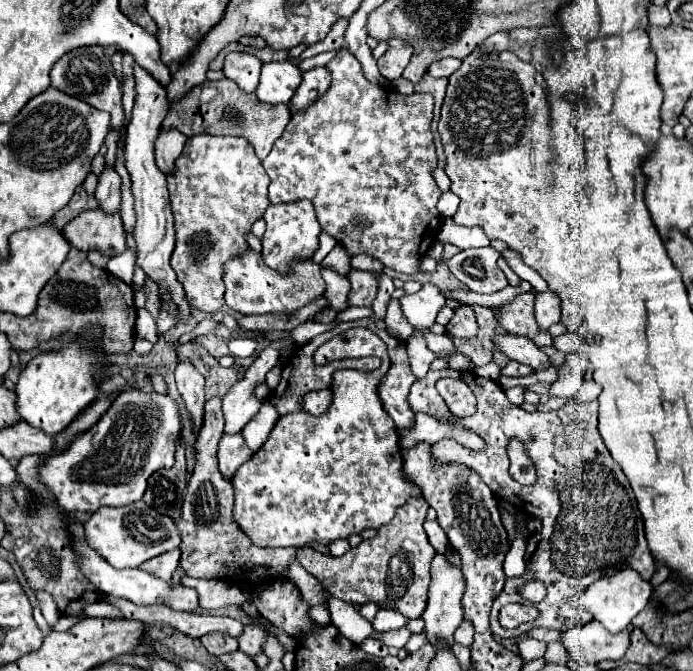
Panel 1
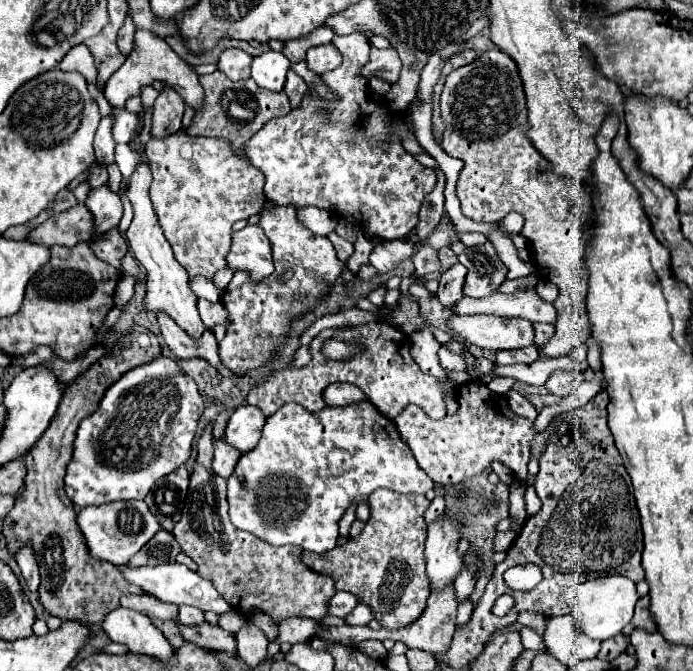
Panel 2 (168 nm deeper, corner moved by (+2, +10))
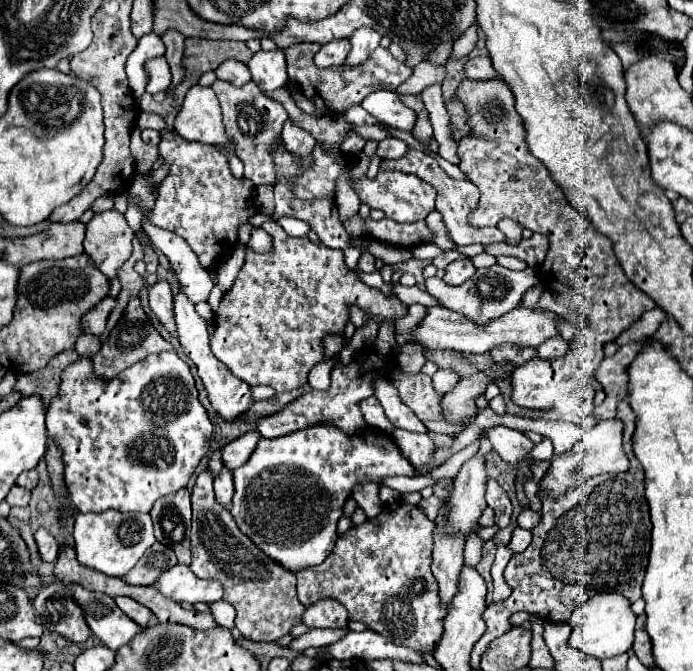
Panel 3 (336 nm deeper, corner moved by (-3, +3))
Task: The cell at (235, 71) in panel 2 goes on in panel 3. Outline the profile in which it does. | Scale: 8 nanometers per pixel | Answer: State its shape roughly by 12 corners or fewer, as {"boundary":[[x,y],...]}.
{"boundary":[[226,61],[216,69],[218,79],[232,85],[250,81],[246,63]]}

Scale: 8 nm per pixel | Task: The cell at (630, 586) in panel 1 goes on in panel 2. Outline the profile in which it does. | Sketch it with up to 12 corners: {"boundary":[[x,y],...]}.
{"boundary":[[627,576],[577,584],[569,608],[589,638],[631,622],[637,586]]}

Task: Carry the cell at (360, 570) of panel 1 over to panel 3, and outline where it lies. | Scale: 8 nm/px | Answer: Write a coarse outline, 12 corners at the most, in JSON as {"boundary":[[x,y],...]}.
{"boundary":[[396,499],[296,575],[310,607],[420,655],[446,607],[434,523]]}

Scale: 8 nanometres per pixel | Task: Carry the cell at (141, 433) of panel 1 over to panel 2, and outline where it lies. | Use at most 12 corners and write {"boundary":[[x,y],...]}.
{"boundary":[[159,356],[77,428],[65,492],[141,500],[187,462],[203,398]]}

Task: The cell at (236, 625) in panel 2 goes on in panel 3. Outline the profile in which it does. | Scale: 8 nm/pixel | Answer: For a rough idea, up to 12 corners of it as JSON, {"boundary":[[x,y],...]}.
{"boundary":[[228,601],[210,603],[218,625],[232,629],[236,611]]}

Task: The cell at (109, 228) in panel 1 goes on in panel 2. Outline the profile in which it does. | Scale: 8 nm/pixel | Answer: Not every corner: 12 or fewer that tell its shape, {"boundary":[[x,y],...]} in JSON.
{"boundary":[[77,204],[29,232],[45,246],[75,246],[95,234],[93,216]]}

